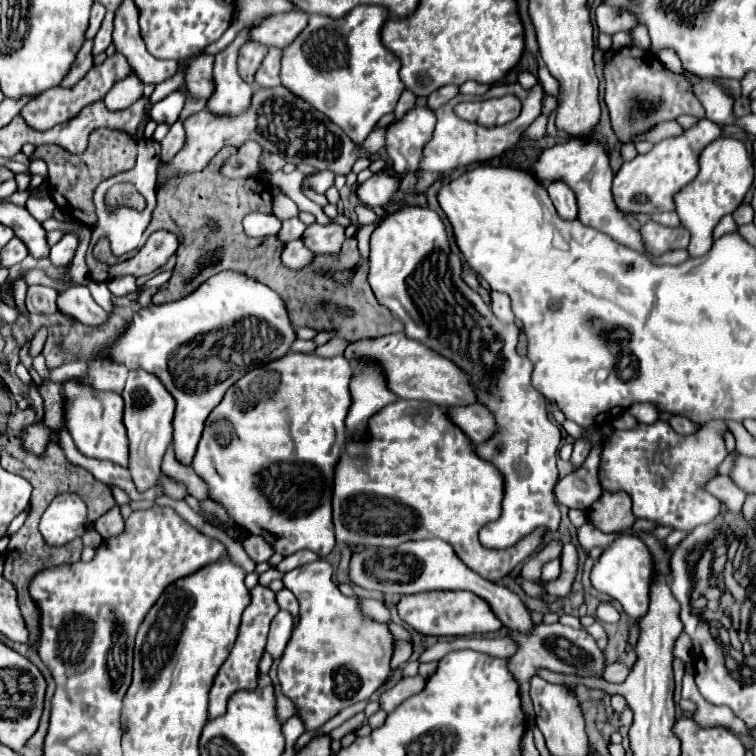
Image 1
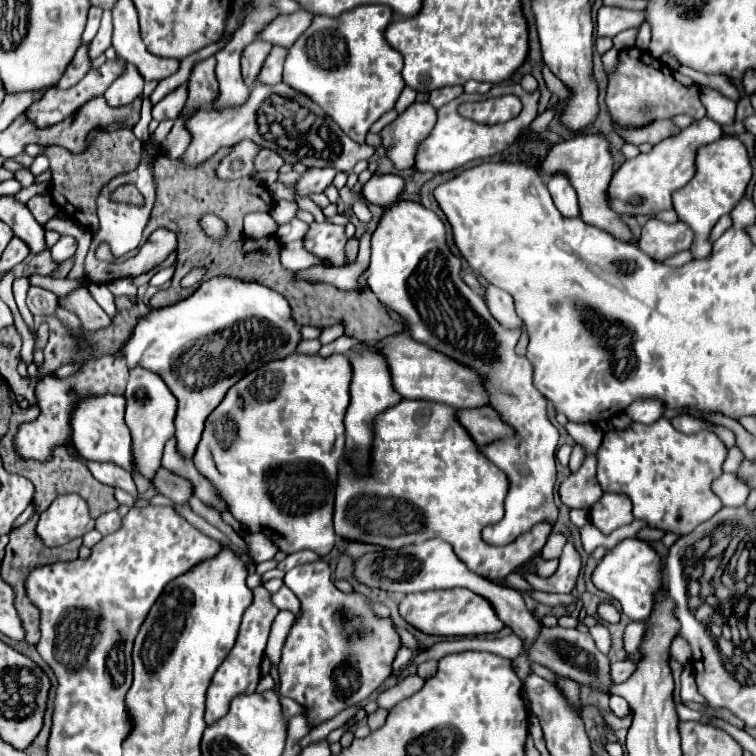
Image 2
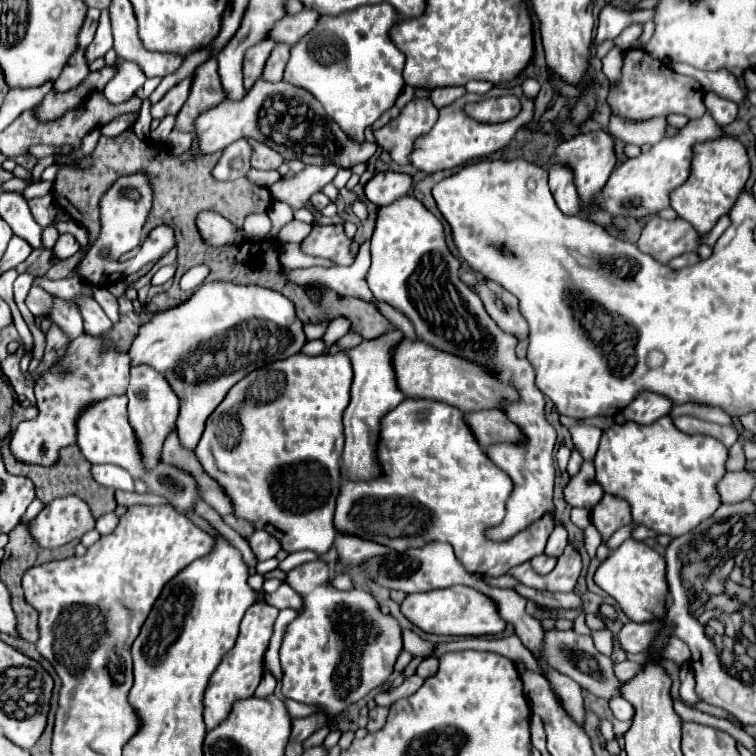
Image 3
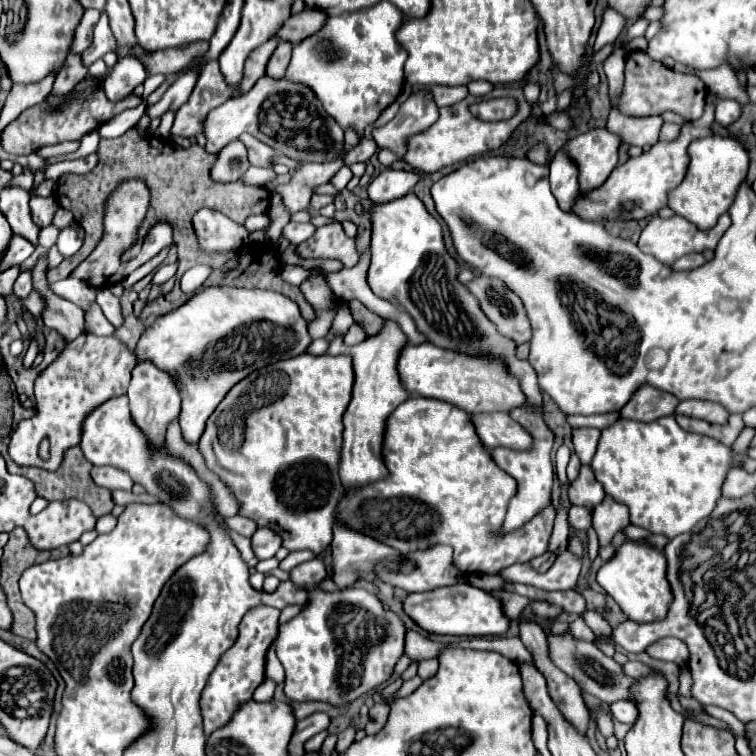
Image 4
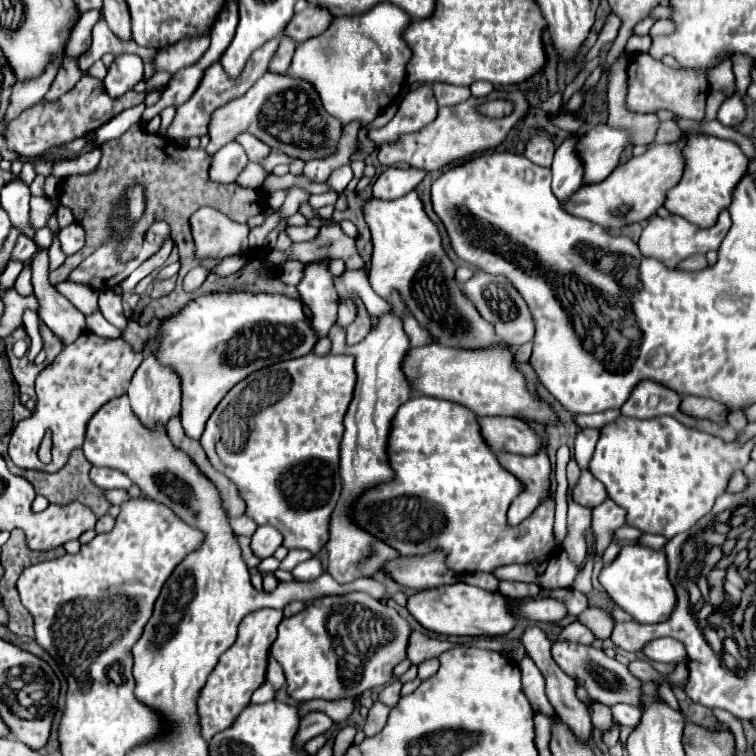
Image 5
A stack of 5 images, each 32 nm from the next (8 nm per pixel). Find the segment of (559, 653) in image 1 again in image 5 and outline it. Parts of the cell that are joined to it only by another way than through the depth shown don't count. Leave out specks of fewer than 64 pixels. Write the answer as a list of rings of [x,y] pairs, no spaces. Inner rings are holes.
[[[556,642],[552,644],[552,658],[556,664],[572,676],[578,684],[582,684],[594,702],[614,706],[614,704],[630,704],[642,710],[642,682],[628,670],[626,664],[618,662],[616,658],[608,658],[604,650],[596,646],[584,646],[574,642]]]

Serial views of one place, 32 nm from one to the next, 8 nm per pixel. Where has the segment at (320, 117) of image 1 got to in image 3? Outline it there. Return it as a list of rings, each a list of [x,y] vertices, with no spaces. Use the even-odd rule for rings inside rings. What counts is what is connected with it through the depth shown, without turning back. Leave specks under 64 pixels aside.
[[[258,80],[244,100],[224,100],[220,106],[200,114],[196,120],[198,146],[202,154],[214,154],[234,140],[250,136],[286,160],[300,160],[304,164],[330,164],[336,162],[342,168],[352,168],[358,162],[368,162],[376,150],[360,150],[358,142],[350,142],[342,128],[326,116],[322,104],[304,88],[296,88],[284,80],[266,82]]]

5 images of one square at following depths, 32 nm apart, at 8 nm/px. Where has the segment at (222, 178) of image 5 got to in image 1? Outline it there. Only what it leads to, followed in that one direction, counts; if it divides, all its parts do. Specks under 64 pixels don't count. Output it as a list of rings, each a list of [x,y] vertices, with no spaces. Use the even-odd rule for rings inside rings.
[[[248,140],[222,164],[220,174],[230,176],[230,178],[256,176],[256,174],[260,174],[260,166],[258,166],[260,154],[262,154],[260,144]]]

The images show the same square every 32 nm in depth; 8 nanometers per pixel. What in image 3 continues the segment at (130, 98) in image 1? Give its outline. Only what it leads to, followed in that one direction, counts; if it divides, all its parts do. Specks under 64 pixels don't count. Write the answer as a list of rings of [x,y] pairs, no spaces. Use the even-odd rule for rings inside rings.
[[[120,60],[116,64],[116,76],[104,88],[104,96],[108,98],[108,102],[120,104],[132,98],[134,92],[144,84],[144,80],[146,76],[144,72],[140,72],[140,68],[136,68],[136,64],[128,60]]]

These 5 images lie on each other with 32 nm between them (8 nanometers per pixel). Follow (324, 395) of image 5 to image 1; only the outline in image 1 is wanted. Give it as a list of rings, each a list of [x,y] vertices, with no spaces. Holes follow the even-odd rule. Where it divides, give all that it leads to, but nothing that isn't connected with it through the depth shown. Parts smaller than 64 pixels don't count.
[[[290,352],[288,356],[268,362],[252,372],[248,372],[246,376],[242,376],[234,386],[228,388],[224,400],[218,404],[216,410],[212,410],[212,414],[206,420],[206,428],[202,434],[202,440],[198,444],[196,456],[194,456],[194,470],[196,474],[208,484],[210,488],[210,498],[218,504],[222,504],[226,508],[226,512],[234,518],[234,522],[250,532],[250,534],[274,534],[278,536],[278,540],[270,540],[274,550],[280,552],[282,556],[290,556],[298,550],[312,550],[316,552],[320,558],[328,556],[336,544],[334,538],[334,526],[332,526],[332,484],[334,484],[334,468],[346,448],[346,428],[344,428],[344,418],[348,414],[350,408],[350,390],[348,384],[352,380],[352,366],[344,356],[334,356],[334,358],[320,358],[316,354],[296,354]]]

